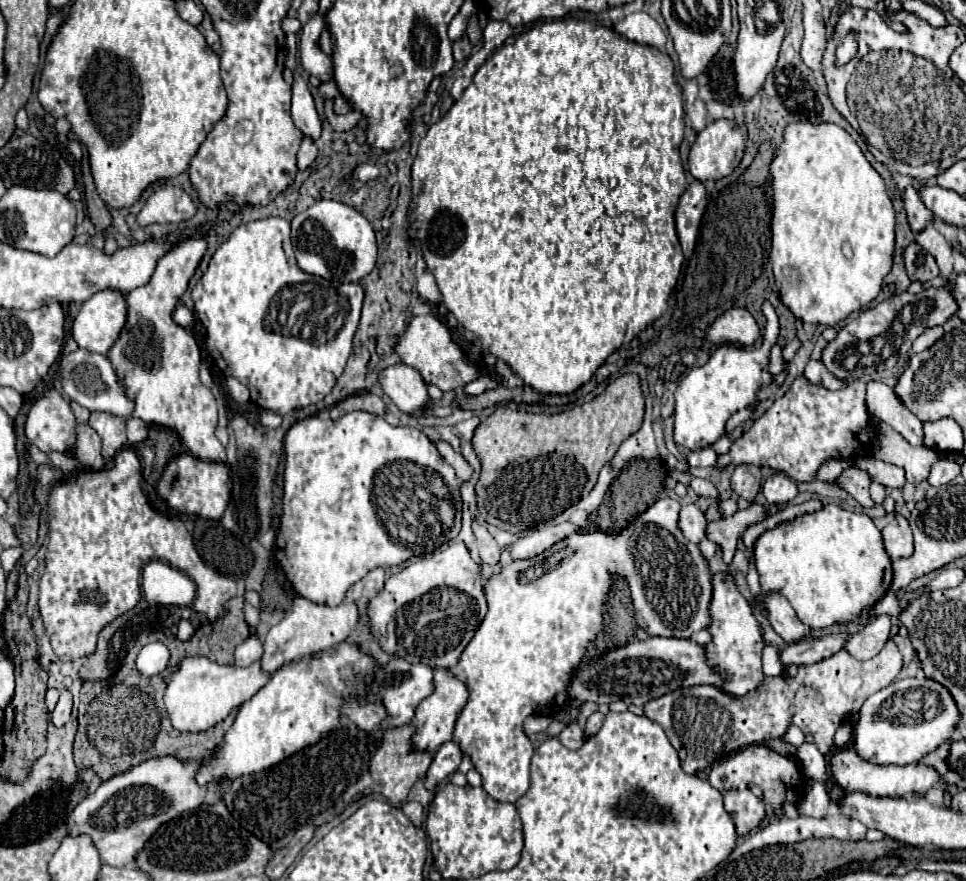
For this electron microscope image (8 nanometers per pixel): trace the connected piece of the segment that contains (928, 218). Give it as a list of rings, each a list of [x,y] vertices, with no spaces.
[[[912,185],[906,187],[906,191],[904,191],[904,205],[906,205],[906,213],[908,213],[908,223],[910,223],[914,233],[924,231],[926,225],[932,223],[932,219],[934,219],[932,211],[926,209],[918,191]]]

